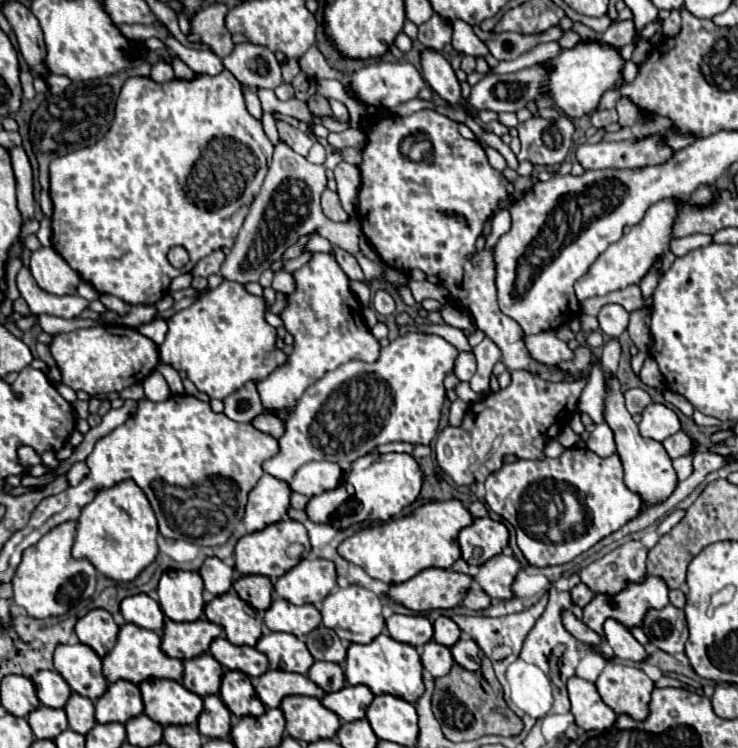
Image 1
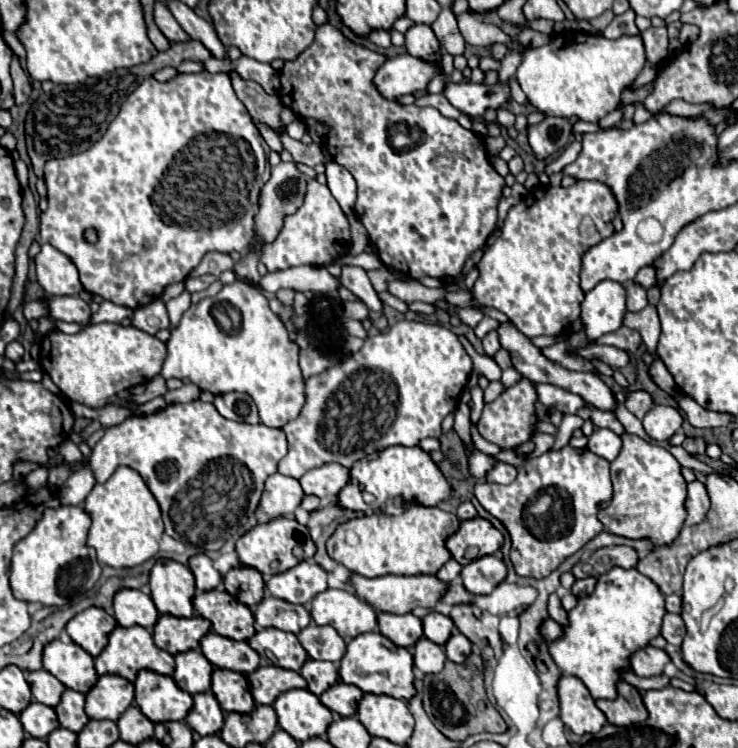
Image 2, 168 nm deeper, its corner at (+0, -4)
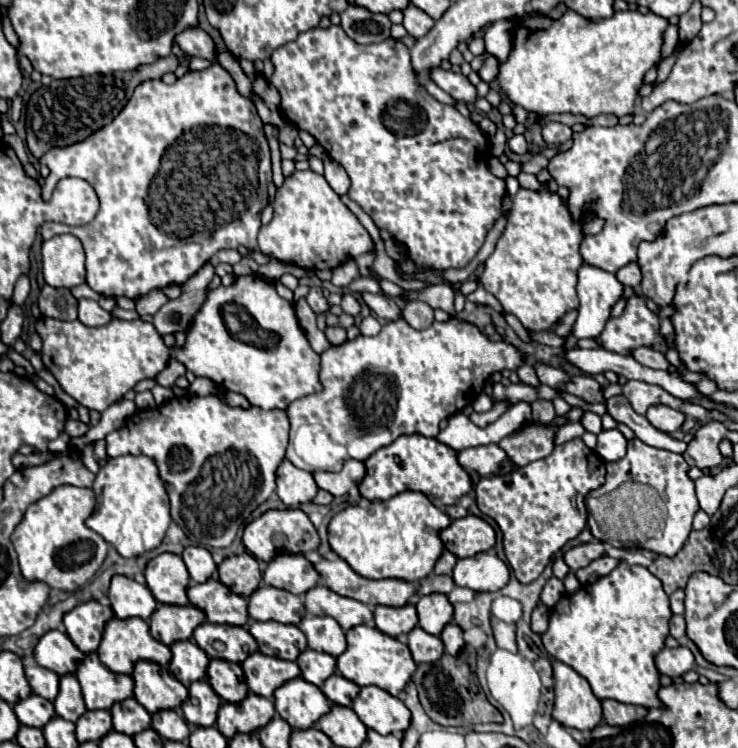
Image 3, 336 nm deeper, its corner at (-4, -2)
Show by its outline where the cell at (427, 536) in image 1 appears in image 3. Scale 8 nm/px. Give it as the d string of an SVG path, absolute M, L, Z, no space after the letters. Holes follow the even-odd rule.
M402 492L400 496L394 496L386 502L372 502L368 508L348 506L346 510L338 512L328 526L328 540L332 550L364 578L400 578L408 582L418 582L432 574L434 564L442 556L444 544L440 540L440 532L448 528L450 522L452 520L448 518L448 514L436 508L422 492Z

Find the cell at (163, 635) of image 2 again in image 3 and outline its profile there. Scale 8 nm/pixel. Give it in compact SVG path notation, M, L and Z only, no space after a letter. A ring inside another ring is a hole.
M158 606L150 618L150 634L154 640L172 646L180 640L190 640L194 630L206 620L196 606Z

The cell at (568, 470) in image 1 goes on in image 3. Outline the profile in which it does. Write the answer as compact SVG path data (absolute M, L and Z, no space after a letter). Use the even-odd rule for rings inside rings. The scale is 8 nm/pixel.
M580 438L556 446L550 456L534 460L508 476L482 478L476 484L478 508L492 516L504 534L504 552L516 578L528 584L544 572L550 558L588 526L586 496L606 480L606 464Z

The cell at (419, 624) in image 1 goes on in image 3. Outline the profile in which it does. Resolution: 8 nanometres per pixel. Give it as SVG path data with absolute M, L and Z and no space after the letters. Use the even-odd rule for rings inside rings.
M406 604L402 608L376 606L374 622L380 632L392 638L404 638L412 628L418 626L418 612L412 604Z

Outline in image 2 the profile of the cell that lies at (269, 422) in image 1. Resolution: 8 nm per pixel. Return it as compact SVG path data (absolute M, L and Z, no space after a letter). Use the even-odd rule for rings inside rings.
M236 280L234 284L226 284L216 296L204 298L198 304L192 304L176 330L172 330L170 340L166 342L168 356L162 366L164 378L188 378L200 390L210 390L212 394L226 392L246 392L258 406L260 420L266 426L282 428L284 422L296 418L300 414L306 394L304 394L304 378L298 366L298 344L290 340L284 322L270 310L268 298L252 284L244 280Z

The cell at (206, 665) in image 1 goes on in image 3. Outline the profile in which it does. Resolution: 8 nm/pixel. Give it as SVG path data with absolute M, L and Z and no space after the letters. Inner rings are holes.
M192 640L174 642L170 650L172 650L172 660L170 660L168 670L176 680L180 680L184 686L196 680L206 680L210 658L204 650L198 648L196 642Z

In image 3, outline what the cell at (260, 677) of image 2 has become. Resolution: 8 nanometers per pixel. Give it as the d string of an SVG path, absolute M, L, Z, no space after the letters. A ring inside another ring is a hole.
M262 652L248 656L242 662L242 670L244 670L244 678L246 678L250 692L264 696L268 700L274 698L276 688L300 676L300 668L296 662L264 656Z

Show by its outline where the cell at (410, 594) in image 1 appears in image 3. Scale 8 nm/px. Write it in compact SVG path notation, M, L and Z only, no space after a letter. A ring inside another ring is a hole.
M342 558L322 560L316 564L322 582L338 592L340 596L354 598L368 606L404 606L410 604L410 598L416 594L416 584L398 580L398 578L384 578L384 580L368 580L356 574Z

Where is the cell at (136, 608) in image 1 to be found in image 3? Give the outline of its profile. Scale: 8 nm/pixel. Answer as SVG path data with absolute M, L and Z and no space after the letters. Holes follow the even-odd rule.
M126 576L112 578L108 598L112 602L114 614L124 620L134 618L134 616L148 620L158 608L158 602L152 596L152 592L146 586Z

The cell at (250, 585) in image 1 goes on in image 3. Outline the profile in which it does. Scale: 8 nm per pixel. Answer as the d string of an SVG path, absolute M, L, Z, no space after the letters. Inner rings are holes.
M244 552L240 556L230 556L218 566L218 578L222 584L226 584L232 592L248 598L252 592L258 590L262 582L262 570L258 566L258 560Z

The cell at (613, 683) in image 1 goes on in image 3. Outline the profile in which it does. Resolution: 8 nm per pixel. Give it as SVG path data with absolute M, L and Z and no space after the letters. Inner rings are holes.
M604 700L602 710L604 710L604 720L610 726L626 726L636 720L642 720L648 714L644 706L630 706L616 700Z

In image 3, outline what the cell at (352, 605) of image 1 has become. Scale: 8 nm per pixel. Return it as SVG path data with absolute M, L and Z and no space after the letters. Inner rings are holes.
M322 584L306 592L304 606L306 606L308 614L312 614L312 616L334 618L342 626L344 632L348 632L350 628L360 626L360 624L372 624L372 620L374 620L374 612L370 606L366 606L354 598L340 596Z

